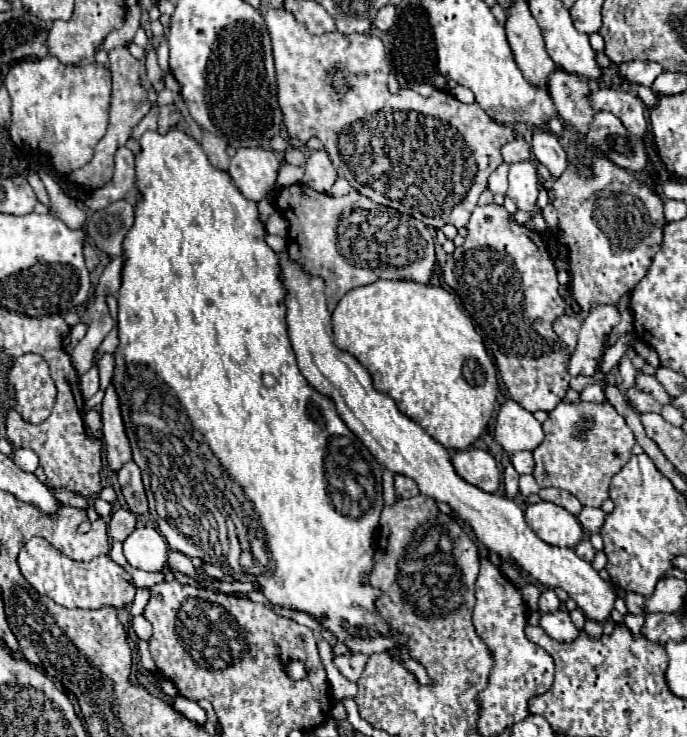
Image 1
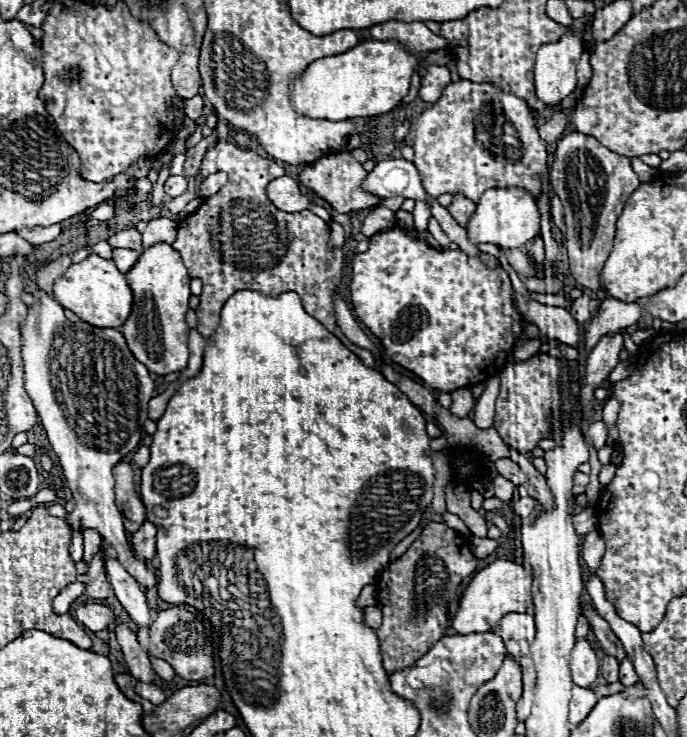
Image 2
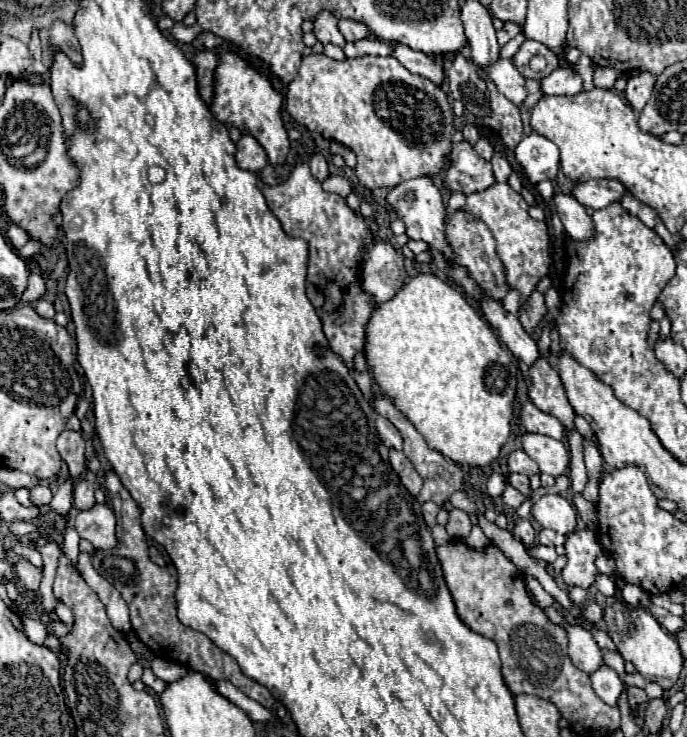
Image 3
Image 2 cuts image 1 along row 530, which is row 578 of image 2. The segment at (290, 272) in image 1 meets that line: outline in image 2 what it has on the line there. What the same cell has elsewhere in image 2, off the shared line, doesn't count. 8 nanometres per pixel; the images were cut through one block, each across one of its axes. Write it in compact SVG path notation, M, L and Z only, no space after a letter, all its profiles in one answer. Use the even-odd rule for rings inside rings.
M496 560L480 570L464 590L452 626L458 634L484 634L494 630L506 614L526 612L528 608L532 608L532 574L522 564Z

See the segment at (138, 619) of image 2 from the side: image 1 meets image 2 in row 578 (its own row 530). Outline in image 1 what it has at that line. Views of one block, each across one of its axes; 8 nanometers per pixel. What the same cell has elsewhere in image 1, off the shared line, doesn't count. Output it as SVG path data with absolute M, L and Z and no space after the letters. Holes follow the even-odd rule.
M120 508L112 514L112 520L108 524L108 536L116 542L124 542L128 538L128 534L136 528L136 522L138 522L136 514Z

